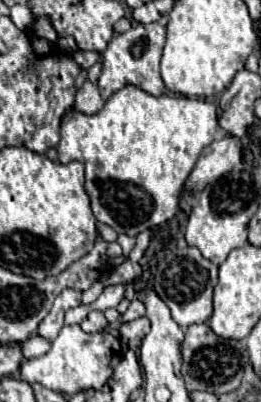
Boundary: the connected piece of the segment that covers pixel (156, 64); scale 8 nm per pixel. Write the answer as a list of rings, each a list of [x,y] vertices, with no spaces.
[[[136,24],[128,32],[114,36],[102,54],[102,74],[98,80],[100,94],[108,100],[114,92],[126,84],[134,84],[152,96],[164,94],[164,82],[160,78],[160,56],[166,40],[166,28],[158,24]]]

